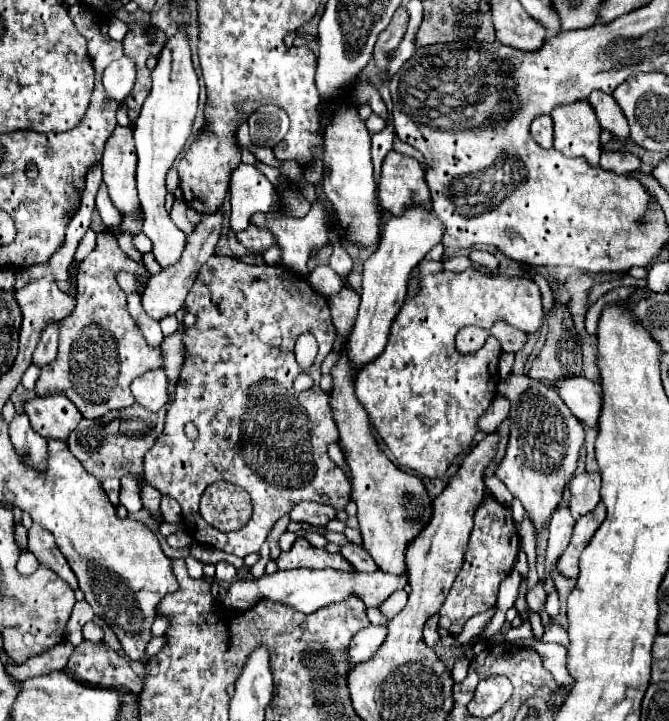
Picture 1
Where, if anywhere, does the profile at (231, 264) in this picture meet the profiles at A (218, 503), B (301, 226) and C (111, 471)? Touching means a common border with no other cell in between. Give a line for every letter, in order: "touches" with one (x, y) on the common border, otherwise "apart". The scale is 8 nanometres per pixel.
A: touches (213, 525)
B: touches (293, 271)
C: touches (155, 441)

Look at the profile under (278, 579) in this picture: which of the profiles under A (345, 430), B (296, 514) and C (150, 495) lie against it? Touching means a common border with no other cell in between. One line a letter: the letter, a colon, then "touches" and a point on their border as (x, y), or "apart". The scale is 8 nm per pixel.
A: touches (390, 572)
B: apart
C: apart

